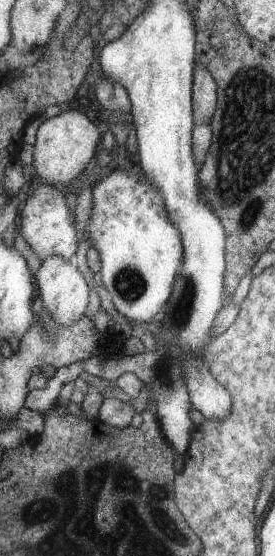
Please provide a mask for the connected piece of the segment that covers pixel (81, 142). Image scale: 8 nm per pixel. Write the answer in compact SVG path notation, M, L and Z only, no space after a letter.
M77 110L47 119L39 128L36 141L37 174L51 185L69 184L87 168L91 158L95 156L95 148L99 142L99 130L85 114Z

